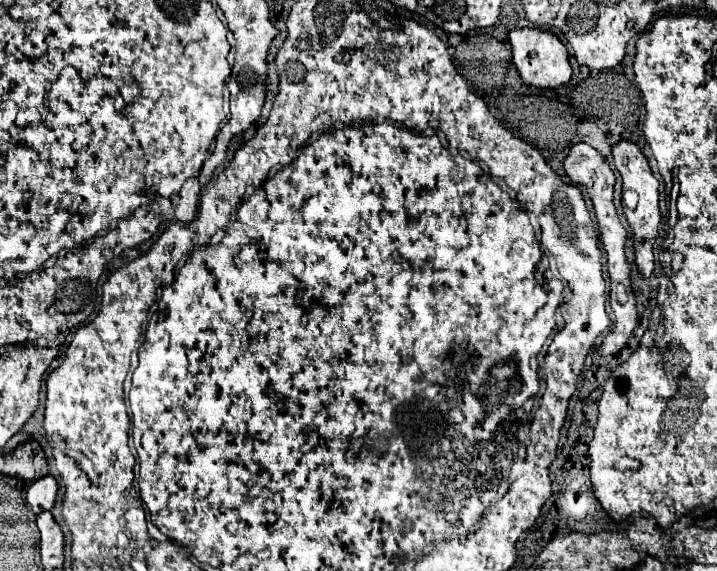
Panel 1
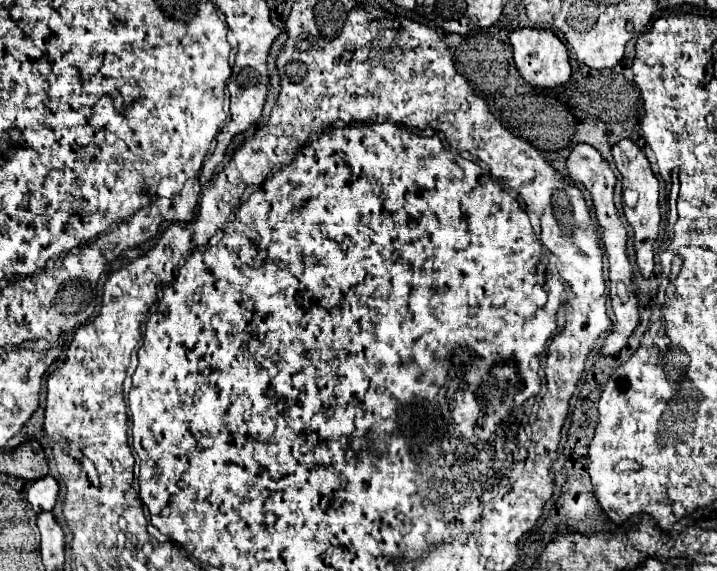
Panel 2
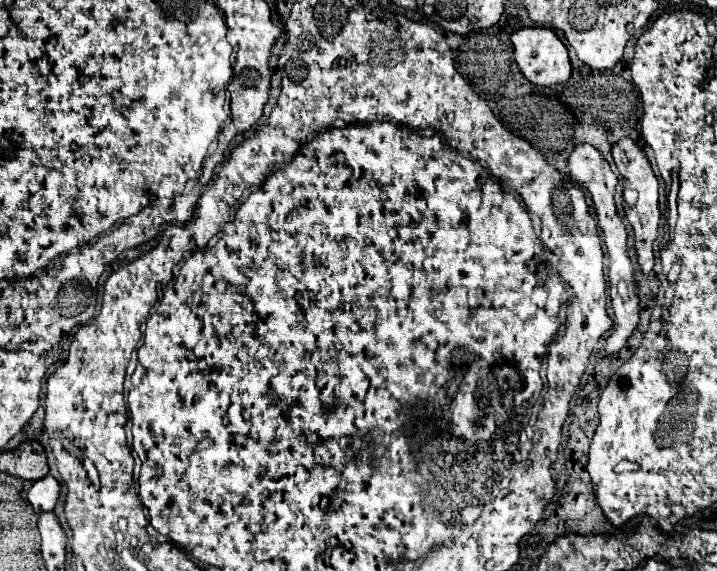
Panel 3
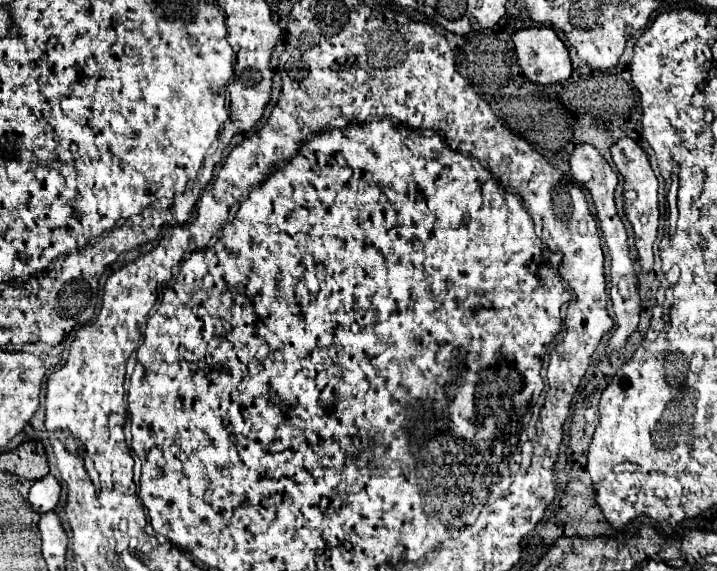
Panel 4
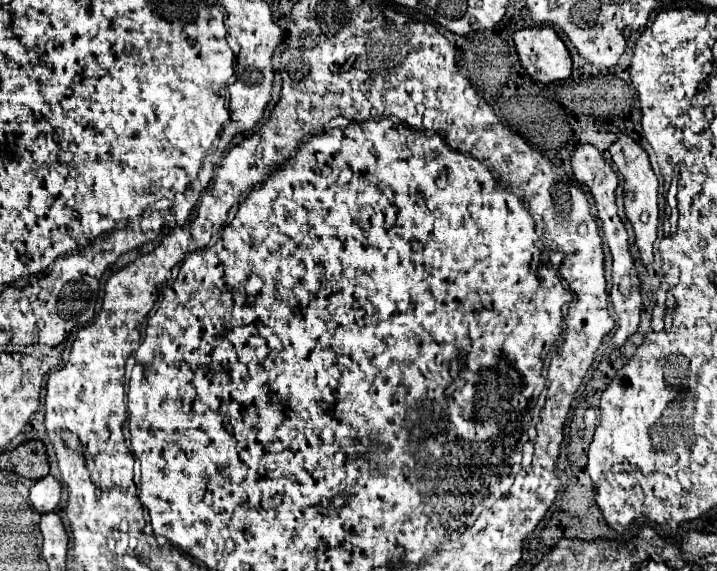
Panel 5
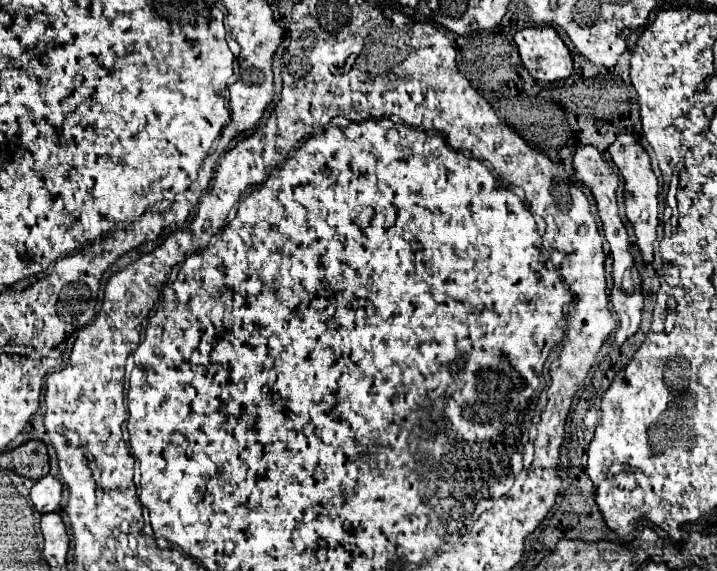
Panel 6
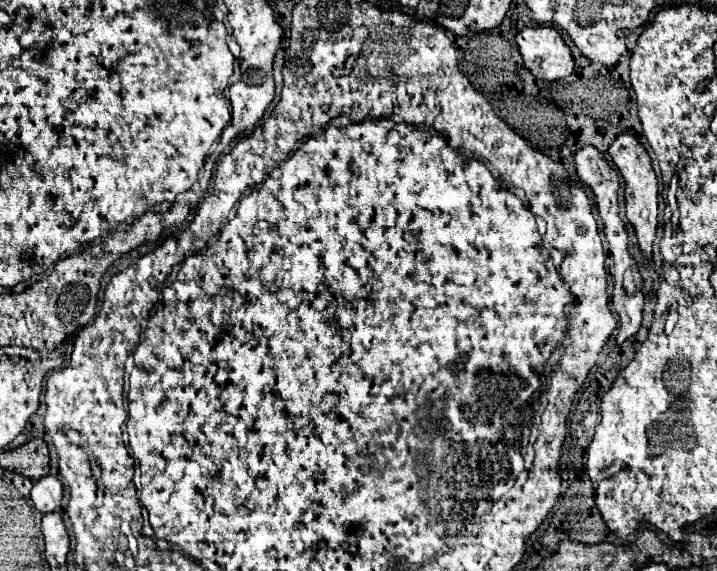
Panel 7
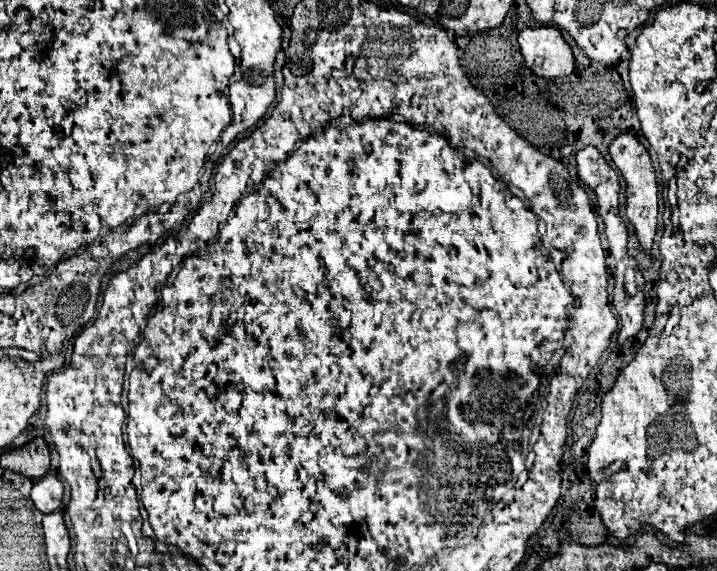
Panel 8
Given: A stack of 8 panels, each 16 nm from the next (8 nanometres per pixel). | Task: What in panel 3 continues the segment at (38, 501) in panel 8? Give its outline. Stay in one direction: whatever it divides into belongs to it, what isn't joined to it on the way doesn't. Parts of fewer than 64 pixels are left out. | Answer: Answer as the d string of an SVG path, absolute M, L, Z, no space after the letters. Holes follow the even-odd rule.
M48 474L32 484L32 488L28 490L28 502L32 504L36 514L48 512L48 510L54 510L58 492L60 492L60 484Z

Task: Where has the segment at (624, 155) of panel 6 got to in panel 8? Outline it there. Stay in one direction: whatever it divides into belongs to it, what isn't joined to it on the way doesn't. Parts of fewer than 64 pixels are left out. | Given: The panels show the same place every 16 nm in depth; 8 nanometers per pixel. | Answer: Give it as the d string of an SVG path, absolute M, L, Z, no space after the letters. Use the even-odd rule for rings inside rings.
M620 134L610 144L610 156L612 156L614 164L618 166L618 170L622 172L622 176L626 180L626 216L636 230L636 236L638 236L642 250L650 256L652 242L654 242L654 236L656 236L656 224L658 224L658 220L656 220L656 216L658 216L658 182L656 182L656 174L654 174L654 168L652 168L650 154L636 140L636 136Z

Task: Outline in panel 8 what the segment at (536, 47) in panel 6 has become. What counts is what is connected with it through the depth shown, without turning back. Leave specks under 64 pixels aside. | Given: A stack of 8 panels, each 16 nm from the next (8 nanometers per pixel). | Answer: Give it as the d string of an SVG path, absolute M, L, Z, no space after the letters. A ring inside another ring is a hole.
M554 26L524 28L518 34L518 44L524 56L524 64L534 72L534 76L554 80L572 74L572 50Z

